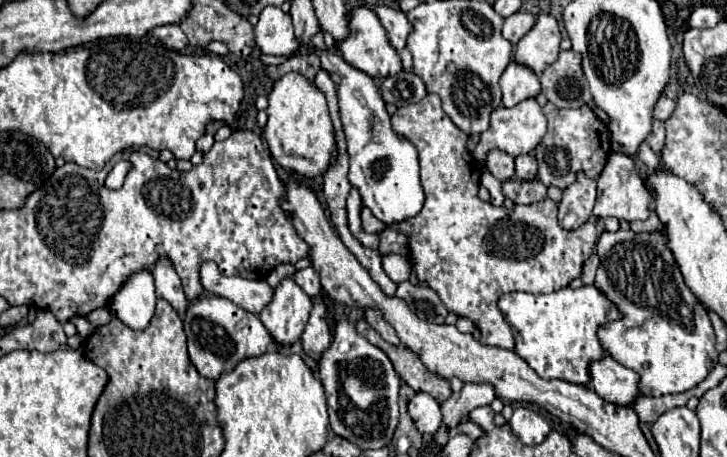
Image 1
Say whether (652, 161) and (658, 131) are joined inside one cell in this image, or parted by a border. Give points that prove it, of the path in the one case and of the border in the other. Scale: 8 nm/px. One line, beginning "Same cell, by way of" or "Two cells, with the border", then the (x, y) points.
Two cells, with the border (646, 141), (651, 147), (651, 150), (653, 150), (653, 152), (655, 152), (657, 156), (660, 156)

